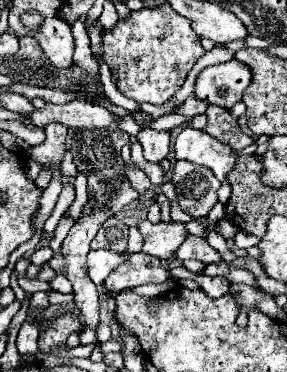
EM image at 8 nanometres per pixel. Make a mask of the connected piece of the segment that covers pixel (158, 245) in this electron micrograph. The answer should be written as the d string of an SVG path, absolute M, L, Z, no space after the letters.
M141 220L137 228L143 236L141 250L157 258L171 258L171 254L181 246L181 240L185 240L187 236L185 224L181 222L151 224L149 220Z

